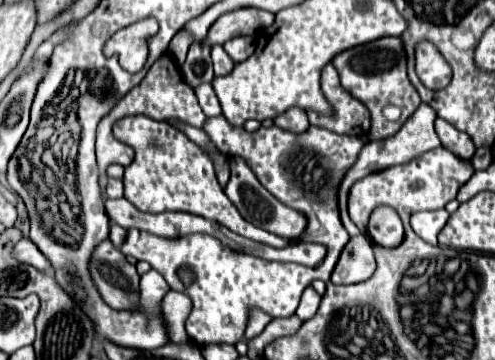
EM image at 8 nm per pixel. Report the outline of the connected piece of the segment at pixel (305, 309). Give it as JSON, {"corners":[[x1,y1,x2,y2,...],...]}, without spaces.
{"corners":[[305,289,305,291,303,291,303,297,301,297,301,303,299,303,299,309,297,309,295,315,297,315,301,321,311,319,311,317,317,313,319,301,321,301,321,297,317,295,315,289]]}

